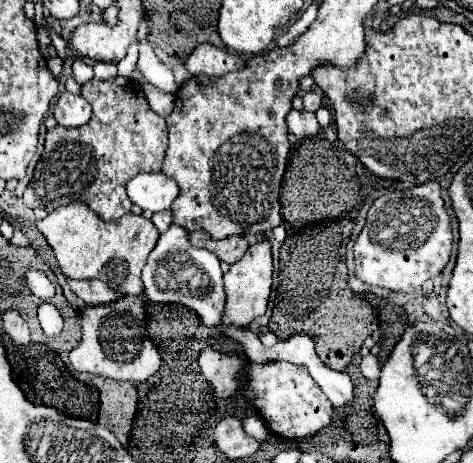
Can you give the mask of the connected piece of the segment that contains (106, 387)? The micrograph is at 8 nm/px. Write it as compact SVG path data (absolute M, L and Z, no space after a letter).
M86 376L80 378L84 384L90 384L100 390L100 426L106 426L114 436L128 446L128 436L132 420L138 408L138 392L134 384L108 380L104 376Z

